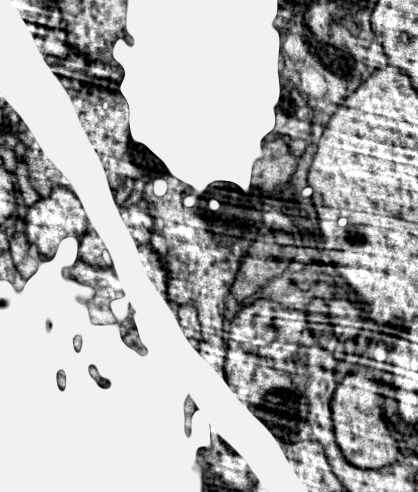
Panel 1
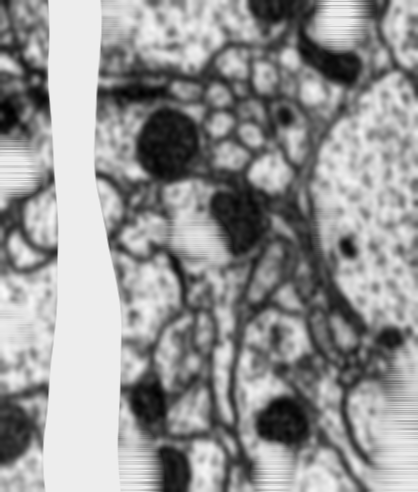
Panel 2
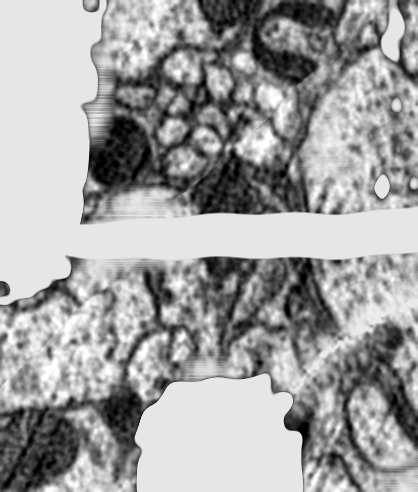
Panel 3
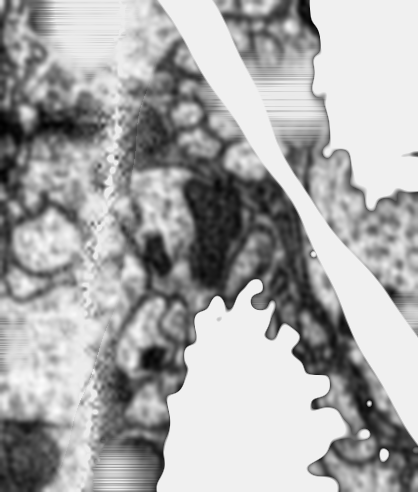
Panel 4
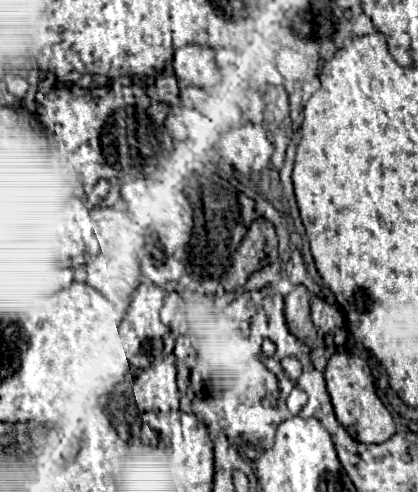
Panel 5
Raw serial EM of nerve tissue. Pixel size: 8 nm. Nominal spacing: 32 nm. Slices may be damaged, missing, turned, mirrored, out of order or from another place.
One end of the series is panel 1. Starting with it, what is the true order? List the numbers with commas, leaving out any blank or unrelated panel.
1, 2, 3, 4, 5

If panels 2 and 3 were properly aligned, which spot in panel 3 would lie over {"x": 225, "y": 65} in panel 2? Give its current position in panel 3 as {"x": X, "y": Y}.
{"x": 175, "y": 68}

